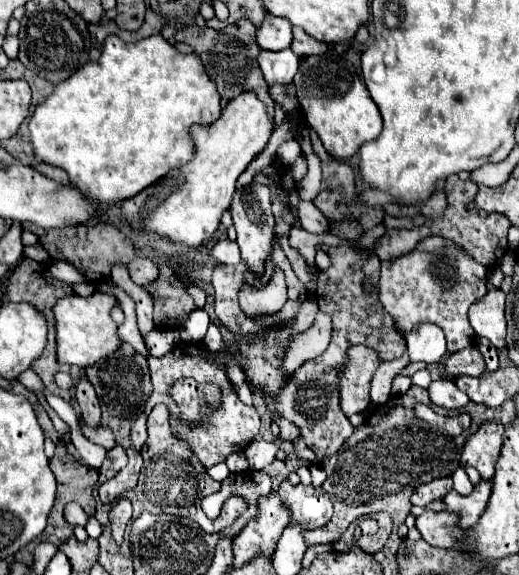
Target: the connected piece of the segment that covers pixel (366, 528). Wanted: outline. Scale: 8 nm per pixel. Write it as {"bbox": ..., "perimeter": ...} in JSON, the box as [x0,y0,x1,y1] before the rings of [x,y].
{"bbox":[355,518,377,539],"perimeter":[[[371,518],[359,521],[355,529],[355,539],[358,539],[362,534],[375,534],[377,532],[377,522]]]}

